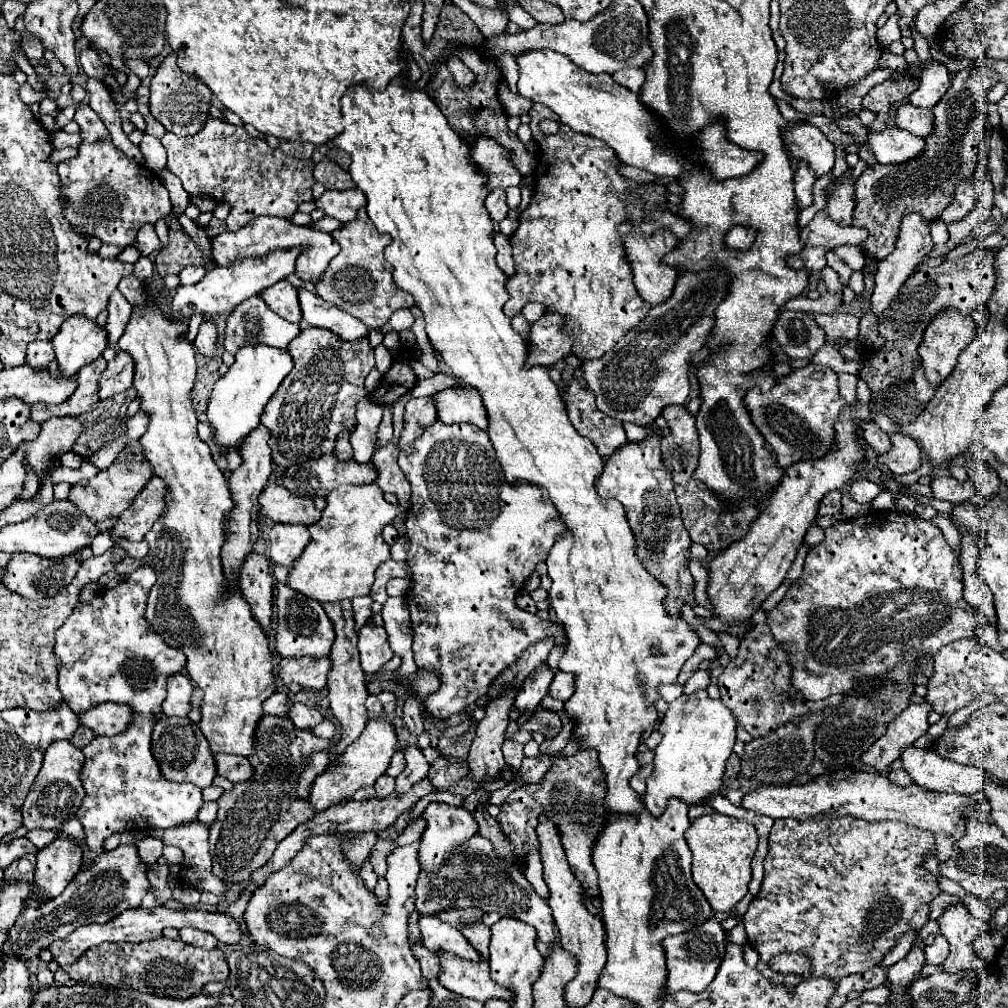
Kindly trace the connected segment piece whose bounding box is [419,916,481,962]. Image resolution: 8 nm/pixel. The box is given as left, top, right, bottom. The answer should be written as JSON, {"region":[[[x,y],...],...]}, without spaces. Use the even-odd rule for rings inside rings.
{"region":[[[421,916],[419,928],[421,928],[423,944],[431,952],[445,950],[445,952],[453,952],[453,954],[473,960],[473,962],[481,960],[481,954],[475,948],[471,948],[471,944],[465,940],[465,936],[457,928],[439,920],[437,916]]]}

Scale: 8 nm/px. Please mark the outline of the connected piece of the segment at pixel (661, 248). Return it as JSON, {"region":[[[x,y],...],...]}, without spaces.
{"region":[[[661,228],[651,236],[641,236],[641,234],[625,236],[625,256],[629,258],[629,264],[631,264],[633,282],[637,286],[637,292],[641,294],[641,298],[645,302],[649,302],[651,306],[665,302],[673,292],[673,286],[677,280],[677,270],[667,266],[667,264],[661,264],[661,258],[667,252],[671,252],[675,246],[677,246],[677,238],[667,228]]]}

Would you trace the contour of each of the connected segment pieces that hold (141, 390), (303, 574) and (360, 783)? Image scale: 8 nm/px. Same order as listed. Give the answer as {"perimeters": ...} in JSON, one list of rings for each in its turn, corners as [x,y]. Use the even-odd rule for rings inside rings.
{"perimeters":[[[[143,284],[143,292],[145,292],[145,304],[143,306],[133,306],[131,310],[131,316],[129,316],[129,324],[125,326],[125,332],[119,340],[119,350],[131,354],[133,362],[135,362],[135,376],[133,376],[133,388],[137,392],[137,398],[141,400],[141,412],[145,412],[149,416],[149,426],[147,426],[147,432],[141,436],[141,448],[143,448],[143,456],[149,460],[151,468],[153,468],[153,474],[159,476],[163,482],[165,482],[165,510],[161,514],[161,518],[153,524],[153,528],[145,534],[145,540],[149,544],[149,556],[153,558],[155,562],[155,572],[157,572],[157,582],[155,586],[151,588],[151,594],[147,598],[147,622],[165,638],[165,642],[169,646],[175,646],[179,650],[183,650],[183,654],[187,656],[187,672],[189,676],[193,678],[193,682],[197,682],[197,686],[205,692],[205,698],[201,702],[201,722],[199,722],[199,728],[201,732],[205,734],[209,746],[211,746],[211,752],[213,754],[241,754],[241,756],[251,756],[253,754],[253,732],[257,728],[257,720],[261,720],[263,716],[263,700],[267,700],[275,688],[277,688],[277,680],[275,680],[275,672],[273,672],[273,654],[269,652],[269,644],[267,644],[267,638],[263,636],[261,628],[257,626],[257,622],[253,620],[251,612],[249,612],[249,604],[243,600],[241,596],[241,590],[239,588],[233,588],[229,590],[225,586],[225,572],[221,570],[221,546],[225,544],[225,514],[233,508],[233,500],[229,496],[229,488],[227,488],[227,480],[223,476],[223,472],[217,468],[217,464],[213,462],[211,458],[211,450],[205,442],[199,440],[197,436],[197,416],[195,416],[195,410],[191,406],[191,390],[195,386],[195,350],[193,350],[193,344],[187,342],[187,324],[185,322],[179,322],[179,320],[171,320],[157,304],[157,298],[155,298],[155,292],[151,288],[151,284]]],[[[377,484],[335,488],[327,496],[321,520],[309,526],[311,542],[289,570],[287,586],[321,604],[369,594],[377,566],[391,558],[389,544],[383,540],[381,530],[403,512],[399,504],[387,504],[383,500],[383,492]]],[[[369,718],[367,726],[365,726],[365,732],[341,756],[333,756],[329,752],[331,764],[325,770],[325,774],[317,776],[317,780],[313,782],[309,804],[315,806],[317,812],[323,812],[323,810],[327,810],[333,804],[349,800],[359,788],[373,786],[375,780],[381,774],[385,774],[385,770],[389,768],[391,756],[395,754],[395,746],[397,746],[395,726],[389,720],[385,720],[385,718]]]]}

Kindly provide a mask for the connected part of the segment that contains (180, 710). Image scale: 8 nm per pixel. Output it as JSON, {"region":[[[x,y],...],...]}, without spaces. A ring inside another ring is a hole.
{"region":[[[173,674],[167,680],[167,698],[163,702],[163,714],[165,716],[187,716],[189,712],[189,698],[191,698],[193,686],[191,680],[185,674]]]}

